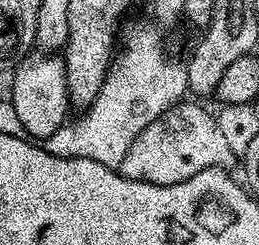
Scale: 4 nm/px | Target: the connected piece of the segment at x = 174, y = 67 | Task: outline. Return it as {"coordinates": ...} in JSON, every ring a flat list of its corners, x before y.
{"coordinates":[[131,40,131,51,118,50,109,64,103,87,79,119,70,120,42,140,45,150,56,157,93,159,104,166,120,168,131,143,171,106,188,92,188,75,184,62,167,57,147,57,147,45]]}

